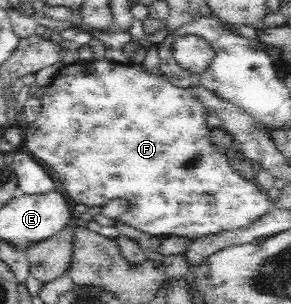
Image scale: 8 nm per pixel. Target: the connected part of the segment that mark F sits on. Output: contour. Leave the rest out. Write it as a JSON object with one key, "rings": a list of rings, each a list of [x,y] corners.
{"rings":[[[94,60],[91,63],[81,61],[78,64],[64,67],[56,75],[54,81],[42,90],[41,113],[26,128],[23,140],[30,154],[52,172],[60,190],[68,199],[74,201],[74,205],[87,205],[91,208],[91,211],[96,212],[105,206],[107,201],[122,199],[127,201],[129,207],[120,216],[119,222],[149,235],[189,237],[193,241],[203,237],[203,235],[241,229],[241,227],[251,225],[253,221],[257,221],[269,209],[273,209],[273,200],[268,197],[267,193],[258,185],[240,177],[229,164],[225,151],[221,151],[213,145],[210,138],[211,127],[205,123],[206,116],[203,106],[195,99],[195,96],[190,92],[190,88],[173,85],[160,71],[154,74],[143,72],[140,64],[126,66],[111,64],[105,60]]]}

